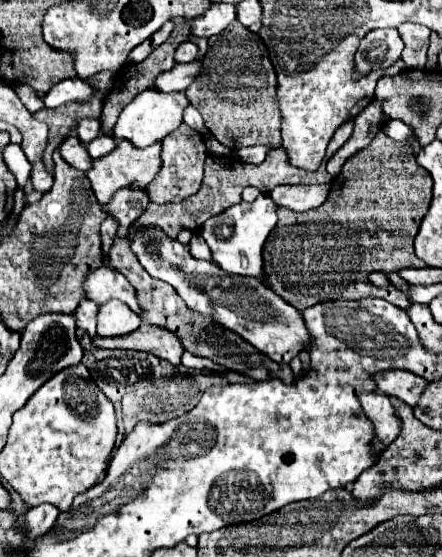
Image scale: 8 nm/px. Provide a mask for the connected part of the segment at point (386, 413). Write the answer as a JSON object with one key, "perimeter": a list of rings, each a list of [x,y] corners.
{"perimeter":[[[368,392],[368,394],[360,394],[358,396],[364,414],[368,416],[368,420],[374,424],[376,428],[376,438],[374,444],[378,450],[380,446],[388,446],[398,434],[400,434],[400,416],[396,414],[394,406],[390,404],[390,398],[384,394],[376,394],[376,392]]]}

